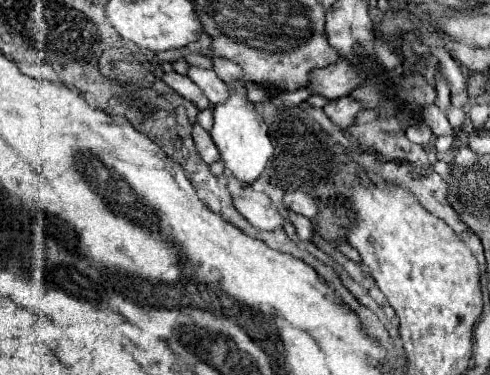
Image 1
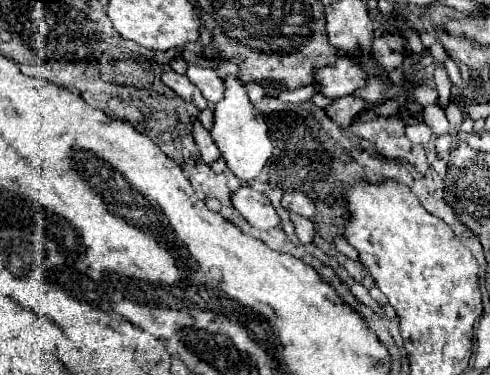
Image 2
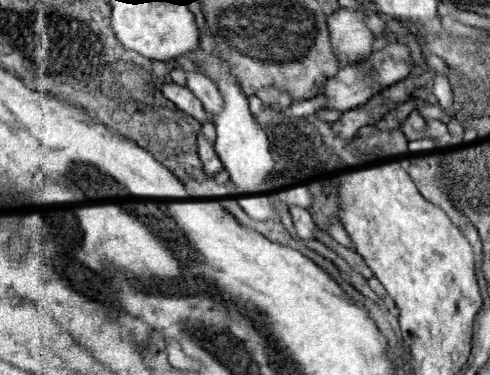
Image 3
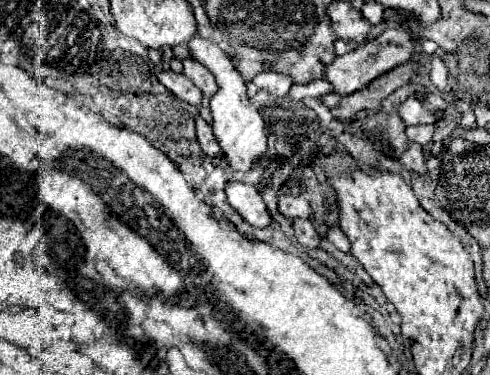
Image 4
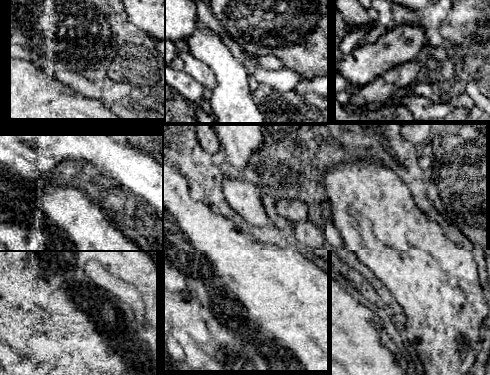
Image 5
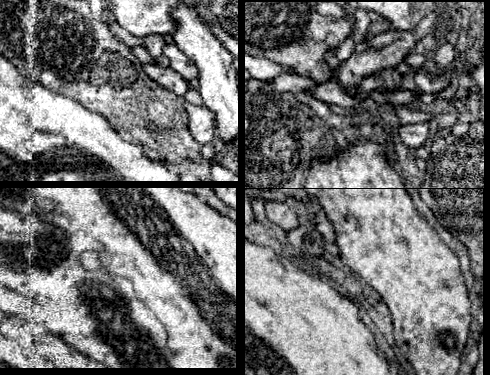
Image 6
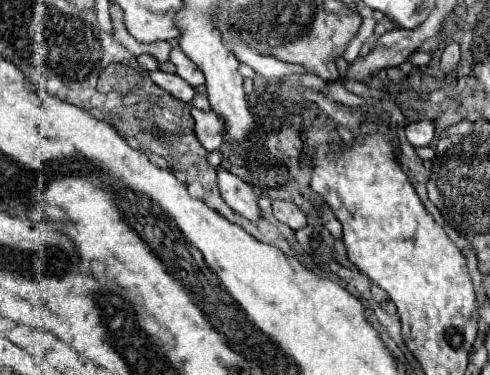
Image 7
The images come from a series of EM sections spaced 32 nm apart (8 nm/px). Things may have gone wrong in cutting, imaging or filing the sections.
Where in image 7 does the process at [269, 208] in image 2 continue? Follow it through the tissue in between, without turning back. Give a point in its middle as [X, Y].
[239, 196]

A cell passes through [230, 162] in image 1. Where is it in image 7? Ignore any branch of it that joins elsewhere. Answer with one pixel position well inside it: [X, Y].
[200, 41]

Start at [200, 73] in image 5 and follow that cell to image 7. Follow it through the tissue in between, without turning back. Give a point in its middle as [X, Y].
[186, 69]

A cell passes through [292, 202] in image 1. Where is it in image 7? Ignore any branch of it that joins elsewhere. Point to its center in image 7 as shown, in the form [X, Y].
[288, 213]

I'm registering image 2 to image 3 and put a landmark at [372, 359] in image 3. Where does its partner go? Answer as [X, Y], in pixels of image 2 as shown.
[373, 367]

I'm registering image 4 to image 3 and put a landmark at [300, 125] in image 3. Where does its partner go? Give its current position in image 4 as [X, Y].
[297, 109]

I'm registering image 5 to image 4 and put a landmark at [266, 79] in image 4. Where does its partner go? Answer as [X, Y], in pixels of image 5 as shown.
[268, 76]

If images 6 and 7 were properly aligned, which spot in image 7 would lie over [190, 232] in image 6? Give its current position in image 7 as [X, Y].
[199, 240]

